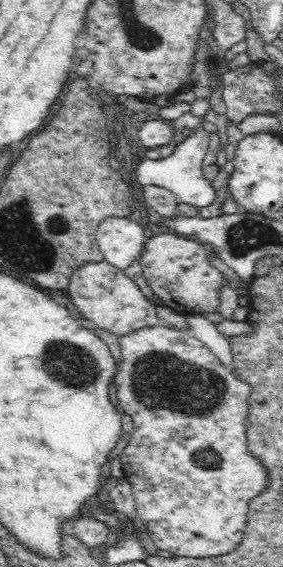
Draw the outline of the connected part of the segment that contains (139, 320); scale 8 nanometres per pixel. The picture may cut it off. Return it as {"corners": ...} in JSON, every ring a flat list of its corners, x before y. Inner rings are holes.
{"corners":[[88,261,75,268,68,288,72,304,80,310,85,319,92,320,97,328,103,328,119,337,142,326,162,323,152,303,140,287,125,275,122,269,102,261]]}

